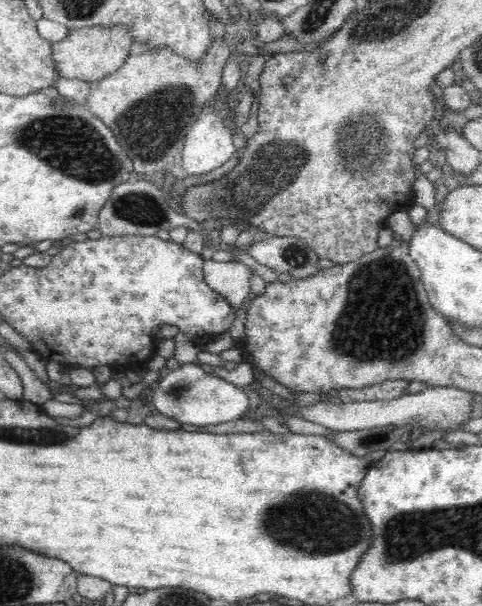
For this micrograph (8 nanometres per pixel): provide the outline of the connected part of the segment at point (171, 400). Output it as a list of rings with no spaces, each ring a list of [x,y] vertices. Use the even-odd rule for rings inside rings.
[[[184,363],[177,369],[170,370],[166,377],[159,378],[153,384],[152,389],[157,414],[182,424],[196,424],[196,426],[224,424],[242,418],[250,407],[248,396],[242,388],[213,373],[206,373],[200,364]]]

